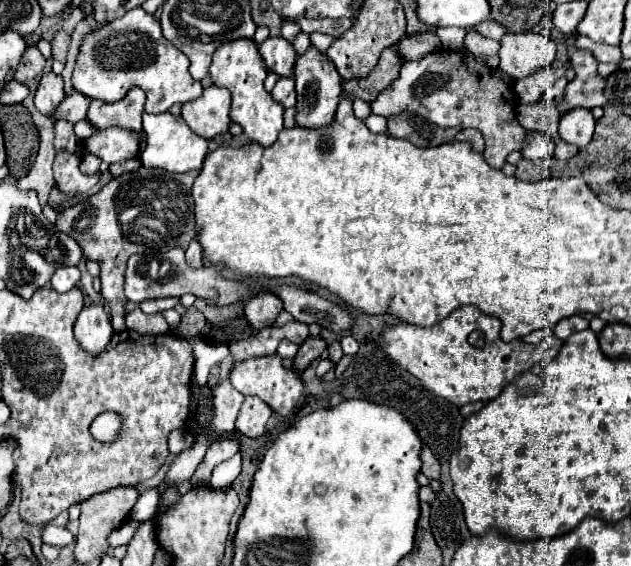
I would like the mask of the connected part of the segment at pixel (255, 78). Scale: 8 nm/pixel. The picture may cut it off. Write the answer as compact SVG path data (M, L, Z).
M236 39L228 41L214 51L212 65L208 69L212 83L218 87L226 87L232 93L230 105L230 119L244 129L244 135L260 145L272 145L276 135L284 129L282 113L284 107L272 99L272 95L264 89L266 79L266 65L258 53L258 47L252 39Z

